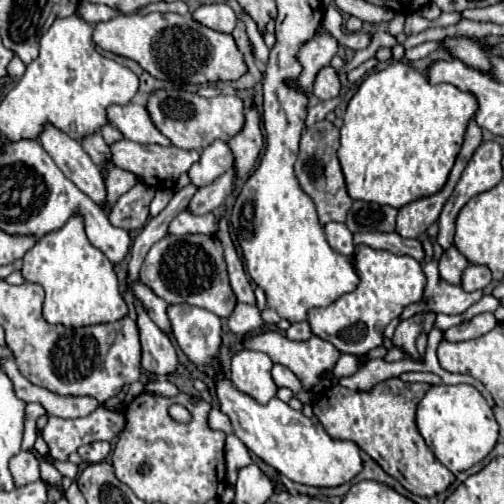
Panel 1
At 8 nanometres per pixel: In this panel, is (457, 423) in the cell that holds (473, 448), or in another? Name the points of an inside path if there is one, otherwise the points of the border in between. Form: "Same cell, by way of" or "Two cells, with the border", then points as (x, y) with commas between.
Same cell, by way of (465, 436)

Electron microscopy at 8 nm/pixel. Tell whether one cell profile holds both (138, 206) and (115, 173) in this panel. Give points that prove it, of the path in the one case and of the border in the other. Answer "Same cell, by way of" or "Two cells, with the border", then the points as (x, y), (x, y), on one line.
Two cells, with the border (112, 205), (116, 204), (116, 202), (120, 199), (120, 196), (127, 194), (139, 181)

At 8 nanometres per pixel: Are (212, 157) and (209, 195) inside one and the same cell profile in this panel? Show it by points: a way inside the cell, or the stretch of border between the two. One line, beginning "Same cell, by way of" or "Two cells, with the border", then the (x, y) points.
Two cells, with the border (197, 189), (209, 186), (222, 174), (233, 169)

